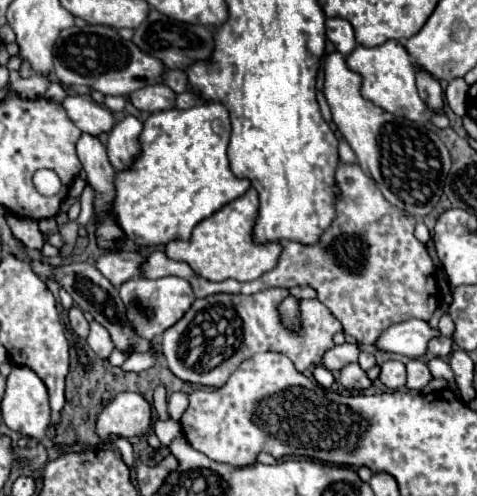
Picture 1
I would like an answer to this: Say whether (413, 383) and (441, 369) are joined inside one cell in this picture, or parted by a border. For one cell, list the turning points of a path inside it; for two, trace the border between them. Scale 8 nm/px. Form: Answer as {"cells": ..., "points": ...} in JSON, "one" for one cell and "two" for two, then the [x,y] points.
{"cells":"two","points":[[427,359],[427,367],[429,368],[429,371],[431,372],[431,375],[434,378]]}

